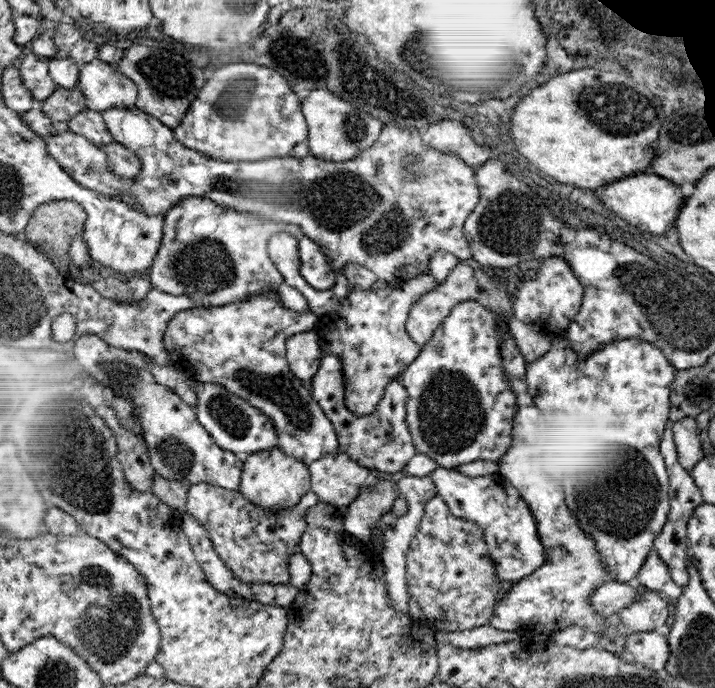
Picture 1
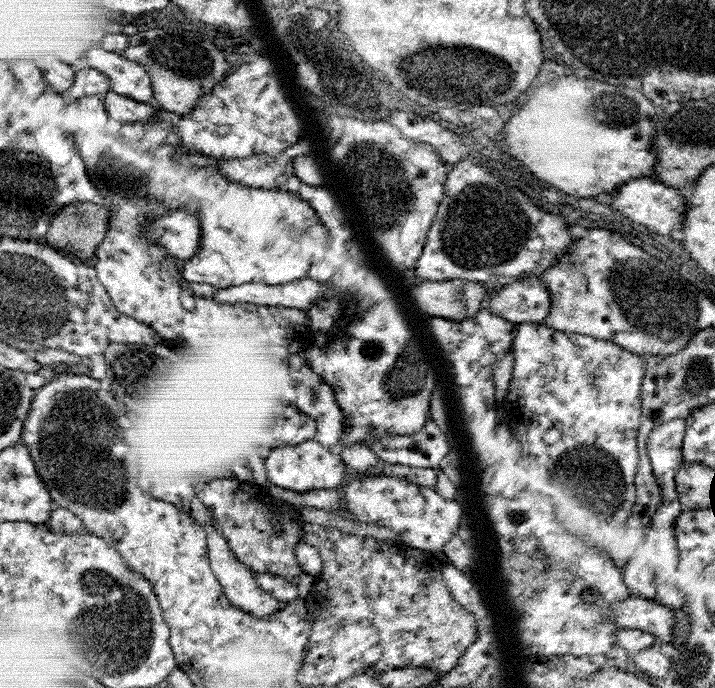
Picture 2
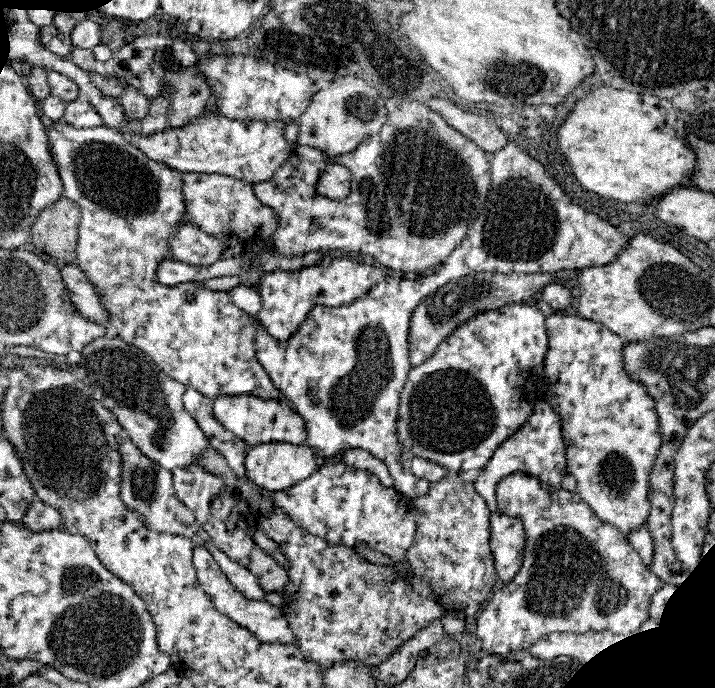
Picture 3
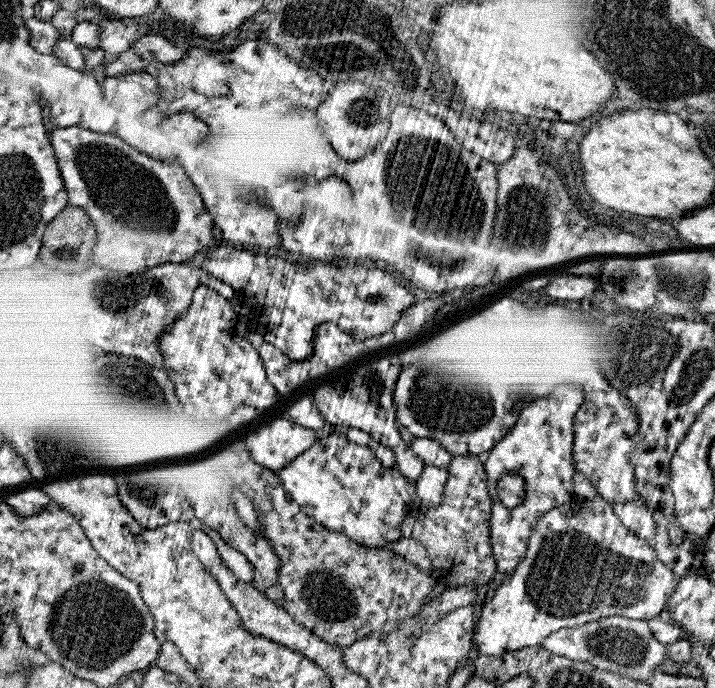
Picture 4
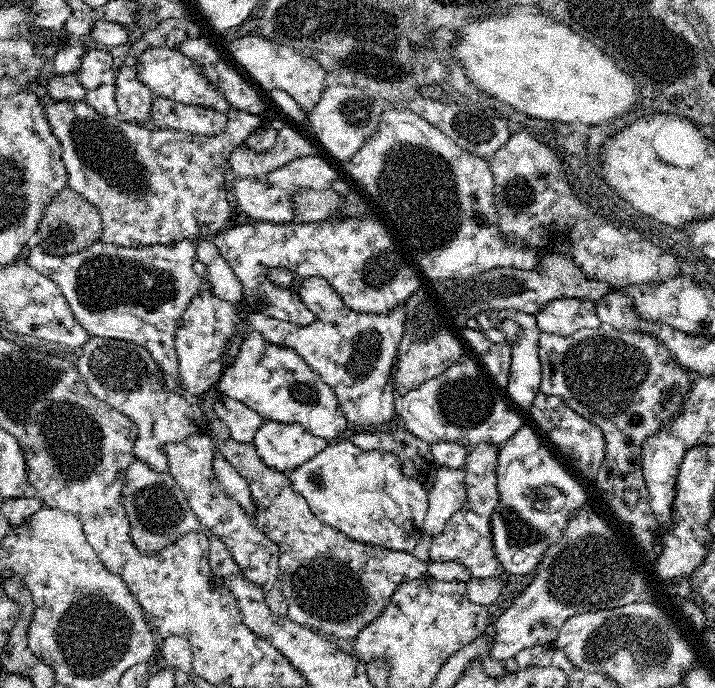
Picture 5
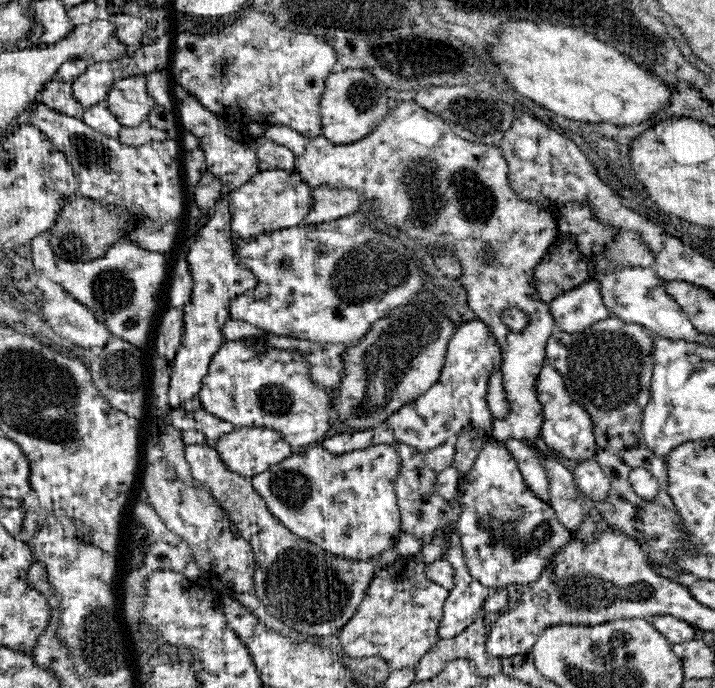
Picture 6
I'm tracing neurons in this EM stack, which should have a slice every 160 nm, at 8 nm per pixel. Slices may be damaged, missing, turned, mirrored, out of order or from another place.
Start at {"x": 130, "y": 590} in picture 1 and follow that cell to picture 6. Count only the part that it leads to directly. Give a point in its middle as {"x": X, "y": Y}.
{"x": 110, "y": 638}

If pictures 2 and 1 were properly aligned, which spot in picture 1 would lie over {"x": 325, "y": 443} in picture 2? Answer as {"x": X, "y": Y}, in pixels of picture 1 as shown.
{"x": 297, "y": 446}

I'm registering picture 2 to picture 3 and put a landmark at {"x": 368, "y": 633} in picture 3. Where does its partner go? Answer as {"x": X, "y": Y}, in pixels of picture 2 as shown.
{"x": 407, "y": 626}

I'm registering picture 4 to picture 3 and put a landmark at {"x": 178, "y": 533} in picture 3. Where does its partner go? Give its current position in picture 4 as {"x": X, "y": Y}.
{"x": 179, "y": 519}

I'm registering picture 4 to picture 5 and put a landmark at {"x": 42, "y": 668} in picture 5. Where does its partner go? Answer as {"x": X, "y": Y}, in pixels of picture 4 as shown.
{"x": 39, "y": 659}

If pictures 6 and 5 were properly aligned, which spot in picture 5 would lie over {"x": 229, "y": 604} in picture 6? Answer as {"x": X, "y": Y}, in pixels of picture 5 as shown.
{"x": 249, "y": 600}

